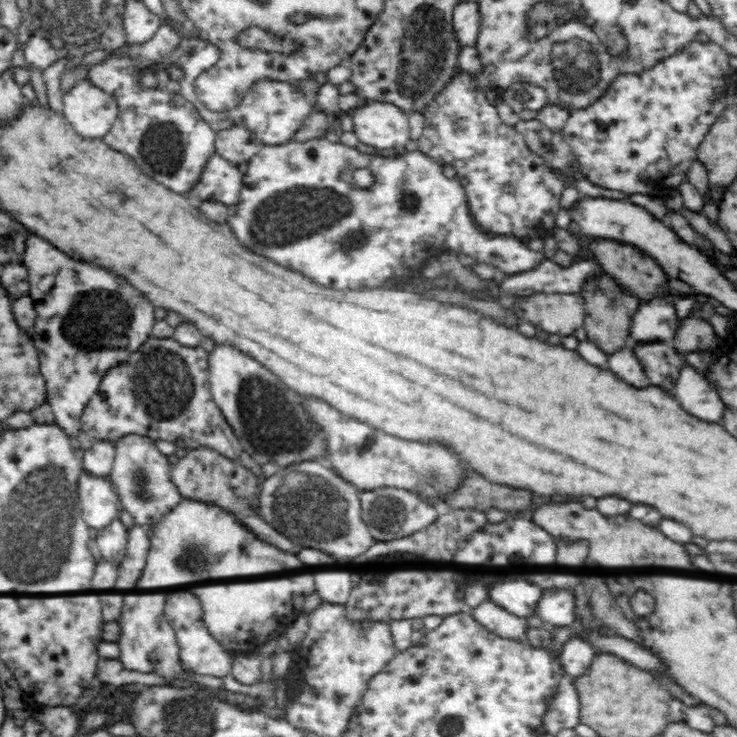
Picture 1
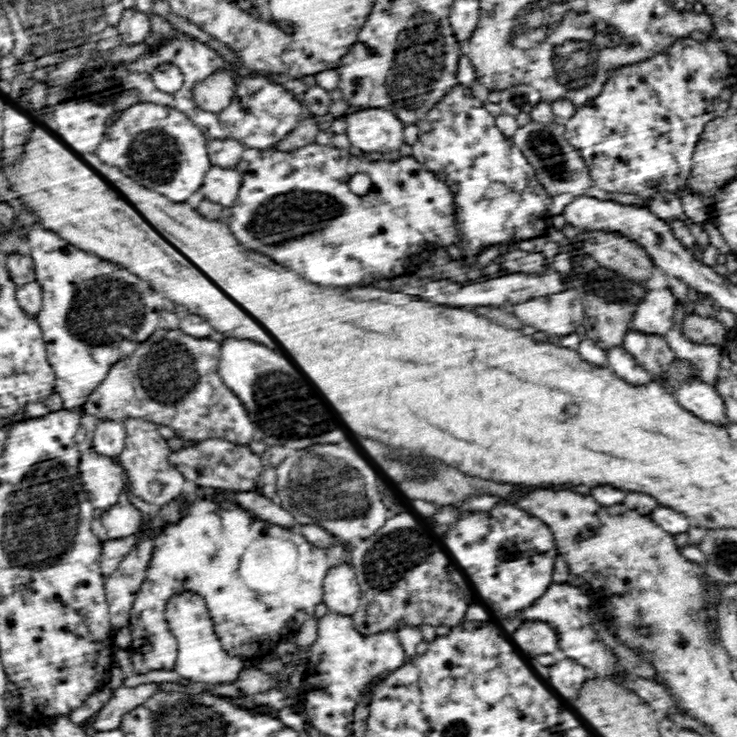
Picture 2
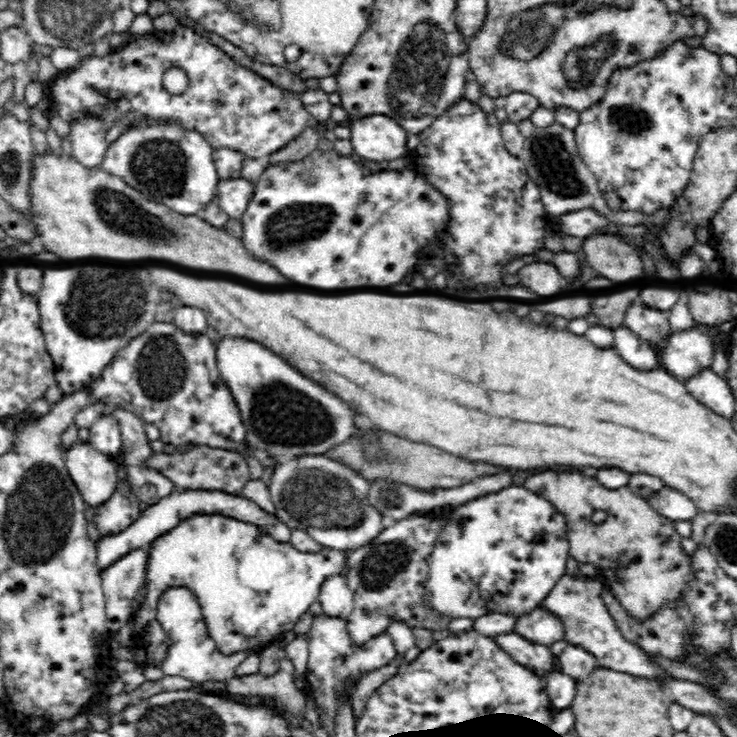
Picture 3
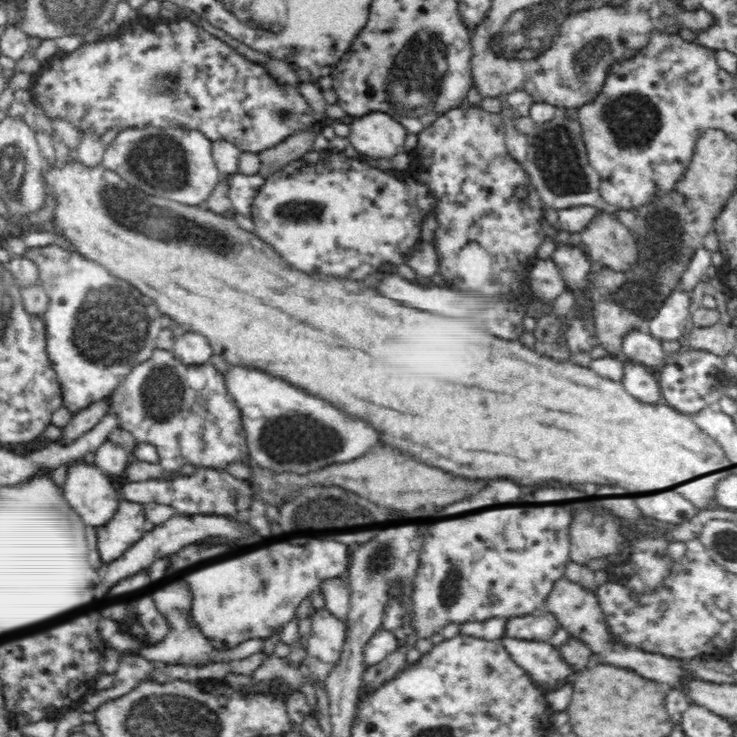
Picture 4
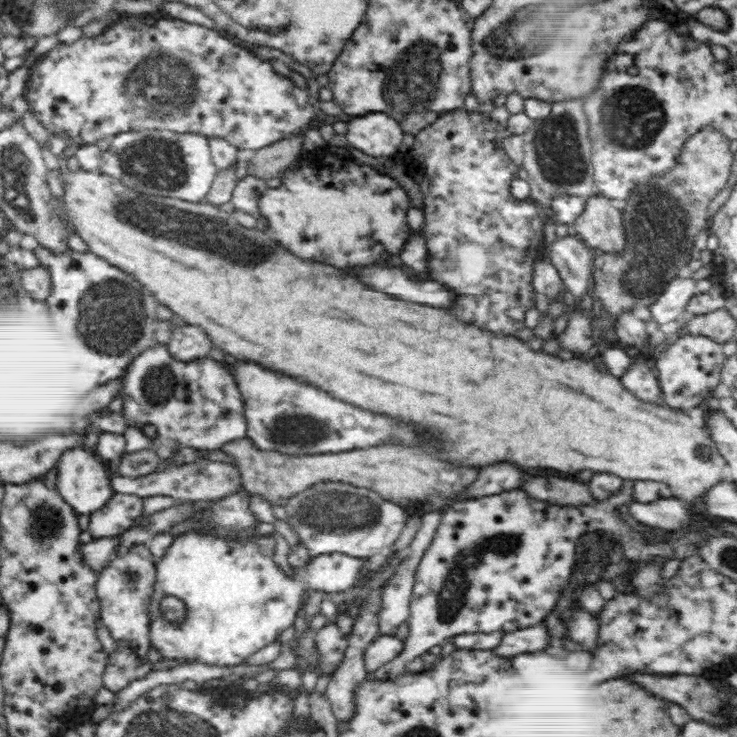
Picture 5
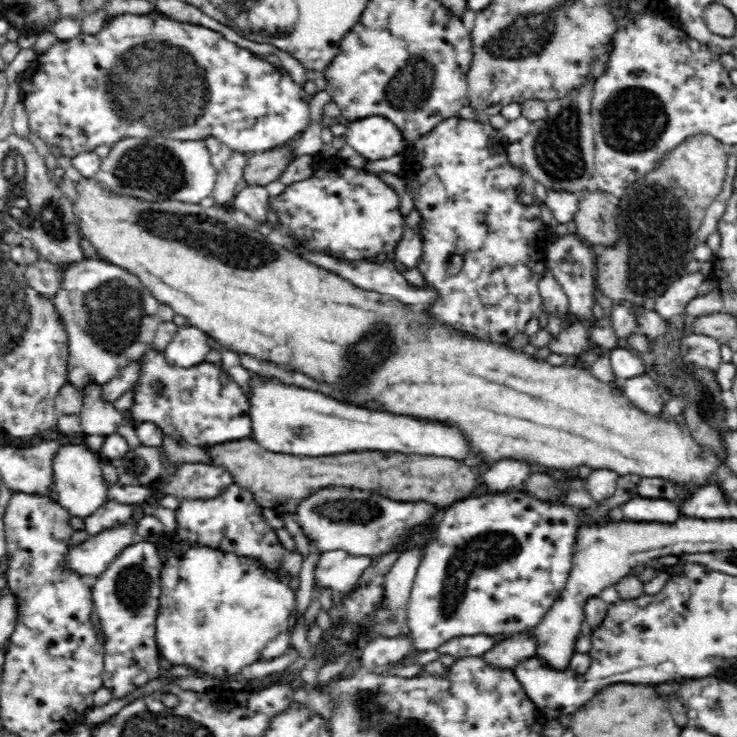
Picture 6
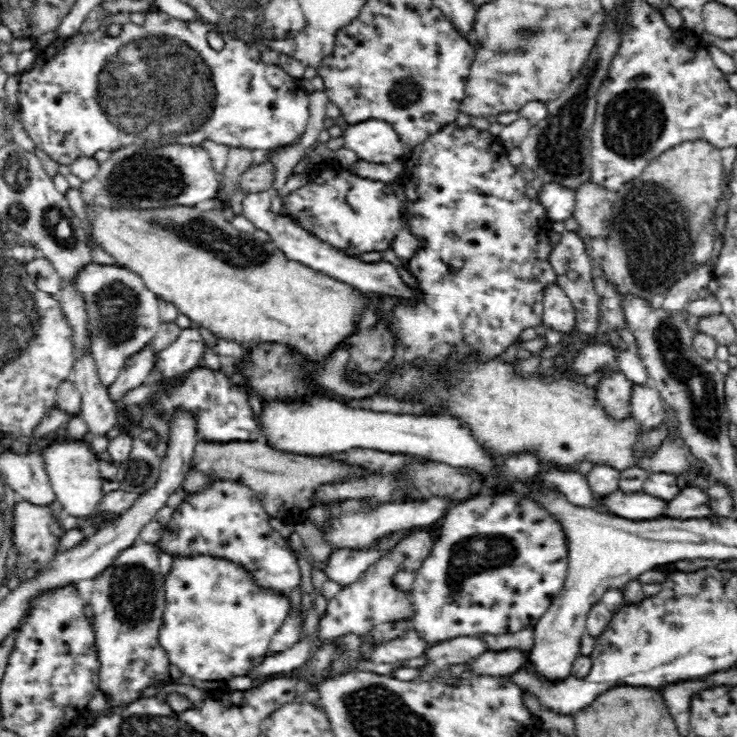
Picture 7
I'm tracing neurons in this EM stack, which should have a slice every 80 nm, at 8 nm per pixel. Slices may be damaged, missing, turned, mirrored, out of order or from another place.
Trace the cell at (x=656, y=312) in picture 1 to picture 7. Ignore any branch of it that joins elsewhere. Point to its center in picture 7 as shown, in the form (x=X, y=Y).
(x=687, y=290)

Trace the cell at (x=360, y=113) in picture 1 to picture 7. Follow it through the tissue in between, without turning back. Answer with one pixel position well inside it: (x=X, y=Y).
(x=375, y=141)

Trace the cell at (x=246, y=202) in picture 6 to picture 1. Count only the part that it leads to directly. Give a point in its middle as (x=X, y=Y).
(x=222, y=182)

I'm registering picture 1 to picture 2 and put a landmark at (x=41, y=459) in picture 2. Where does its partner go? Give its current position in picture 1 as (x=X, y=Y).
(x=36, y=475)

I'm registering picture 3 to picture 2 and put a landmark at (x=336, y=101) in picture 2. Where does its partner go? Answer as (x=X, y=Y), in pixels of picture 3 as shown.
(x=341, y=104)

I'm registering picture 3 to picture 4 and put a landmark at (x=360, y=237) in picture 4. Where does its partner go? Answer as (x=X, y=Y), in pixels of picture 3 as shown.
(x=359, y=247)

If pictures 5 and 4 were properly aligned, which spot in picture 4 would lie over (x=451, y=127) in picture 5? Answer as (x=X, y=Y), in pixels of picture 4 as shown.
(x=452, y=131)

